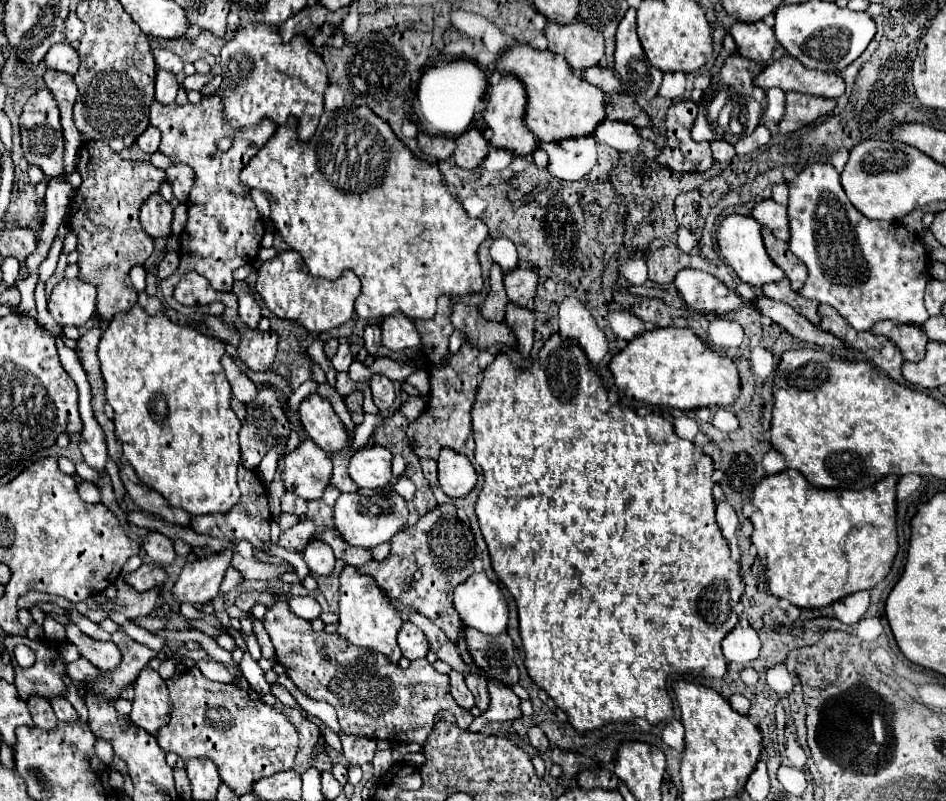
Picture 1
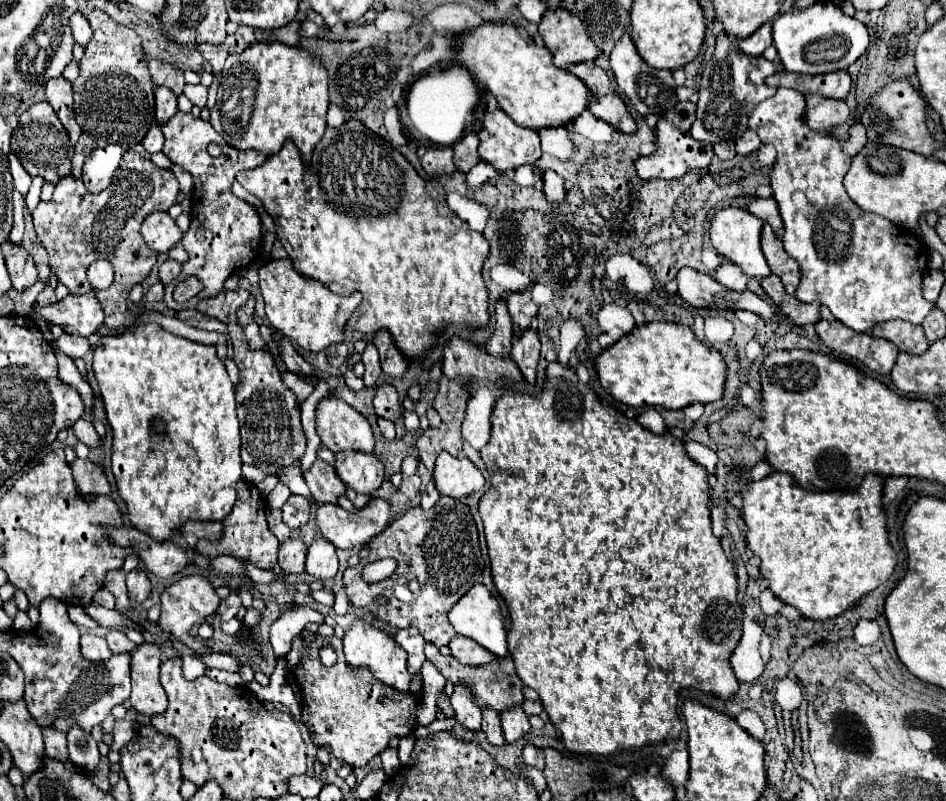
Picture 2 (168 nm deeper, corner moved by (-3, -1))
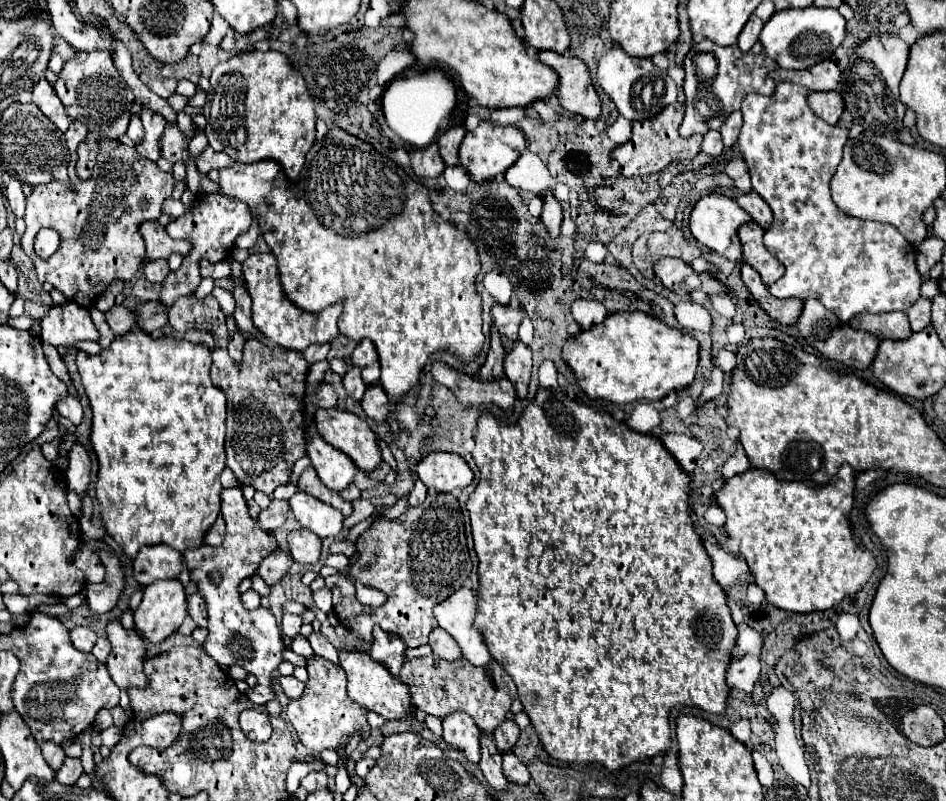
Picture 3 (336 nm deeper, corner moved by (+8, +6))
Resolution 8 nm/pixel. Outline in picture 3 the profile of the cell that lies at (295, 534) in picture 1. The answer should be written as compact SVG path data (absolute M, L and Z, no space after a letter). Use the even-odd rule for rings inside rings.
M282 549L272 551L270 557L266 557L258 569L258 575L266 581L266 585L274 585L278 583L292 567L294 559L290 557L290 553L284 553Z

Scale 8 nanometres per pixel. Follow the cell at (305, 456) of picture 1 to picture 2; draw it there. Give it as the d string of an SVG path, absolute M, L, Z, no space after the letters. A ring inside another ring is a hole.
M315 460L313 466L305 472L305 482L315 500L337 504L337 500L345 494L345 484L337 480L333 466L323 460Z

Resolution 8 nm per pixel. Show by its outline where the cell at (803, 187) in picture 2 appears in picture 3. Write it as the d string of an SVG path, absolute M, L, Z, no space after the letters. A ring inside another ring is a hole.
M778 83L770 97L750 93L742 101L744 125L740 131L740 151L748 163L754 191L770 205L774 223L764 235L764 245L786 267L782 279L770 285L774 297L818 299L842 323L848 323L858 313L906 313L920 299L920 275L916 271L916 249L892 225L862 221L844 215L830 195L830 179L840 165L842 149L848 141L848 131L830 125L816 117L806 103L808 89L796 83Z

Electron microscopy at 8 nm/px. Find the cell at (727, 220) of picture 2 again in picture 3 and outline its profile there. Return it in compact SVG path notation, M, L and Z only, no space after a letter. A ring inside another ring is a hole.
M712 193L712 195L702 197L694 205L692 215L690 215L690 231L700 245L724 255L726 259L730 259L734 263L742 263L742 245L738 241L738 227L748 221L752 221L752 217L734 199Z

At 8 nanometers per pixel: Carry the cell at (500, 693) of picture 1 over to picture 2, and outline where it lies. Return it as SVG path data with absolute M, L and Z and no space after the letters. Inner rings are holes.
M513 708L513 712L505 712L505 716L501 716L501 726L503 726L503 738L509 744L531 732L523 708Z

